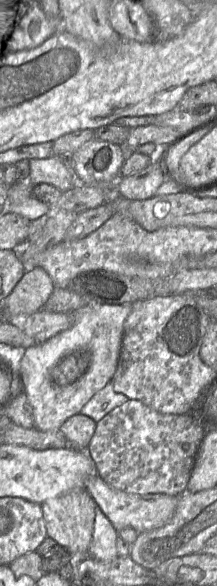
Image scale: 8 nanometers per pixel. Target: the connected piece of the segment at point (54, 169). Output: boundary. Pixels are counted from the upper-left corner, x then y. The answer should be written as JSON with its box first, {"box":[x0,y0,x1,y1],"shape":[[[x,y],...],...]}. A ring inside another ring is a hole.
{"box":[30,156,81,193],"shape":[[[59,156],[46,159],[30,159],[30,183],[32,186],[41,183],[51,184],[62,193],[81,184],[76,180],[73,171],[68,170]]]}

